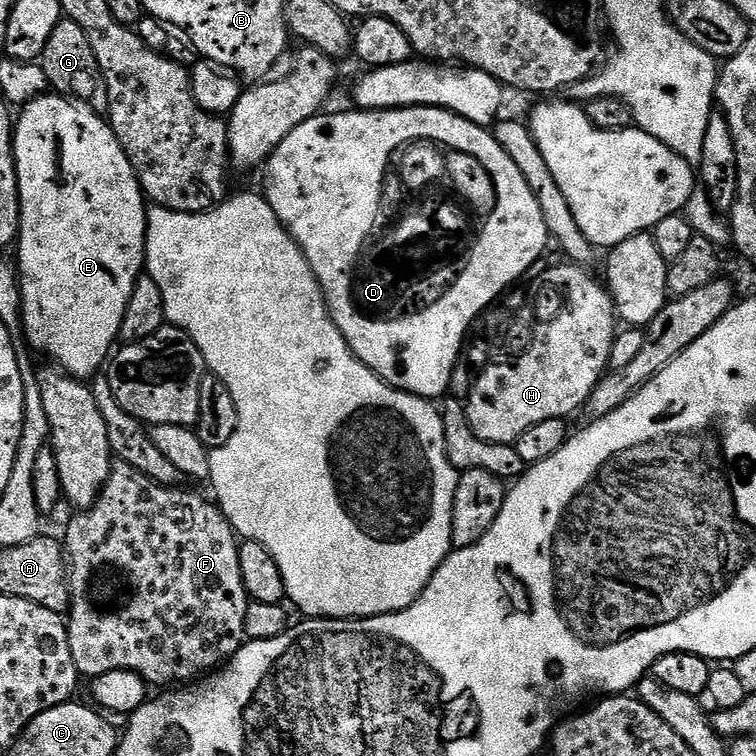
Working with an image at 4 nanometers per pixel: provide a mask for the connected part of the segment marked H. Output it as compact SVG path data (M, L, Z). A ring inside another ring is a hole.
M564 262L561 268L549 267L547 271L548 280L556 280L556 284L564 284L564 288L568 288L568 304L564 304L560 320L536 336L536 344L532 344L532 356L528 356L528 360L524 360L524 364L520 364L520 368L516 368L516 372L512 372L512 376L500 384L500 392L496 392L492 400L484 400L484 396L466 396L470 426L474 434L486 442L515 445L516 440L530 430L530 426L547 420L564 420L571 412L579 413L609 367L610 350L618 331L618 317L607 287L599 279L591 280L583 267L568 262Z

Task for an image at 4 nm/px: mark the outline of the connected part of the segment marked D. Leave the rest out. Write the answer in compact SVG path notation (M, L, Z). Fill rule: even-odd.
M388 108L384 112L351 111L332 112L329 116L317 114L299 124L294 130L290 130L290 134L286 134L286 138L266 161L266 167L263 169L265 172L262 195L270 202L274 214L284 223L284 229L296 239L304 252L304 257L310 262L316 280L320 283L320 290L324 293L324 300L328 303L332 320L338 326L342 338L346 338L353 354L375 376L381 376L390 387L421 396L423 400L436 402L445 395L443 392L452 384L452 371L456 368L456 359L459 356L461 359L462 349L465 347L466 337L472 325L480 319L484 309L496 303L525 275L523 272L543 254L544 247L550 244L546 222L542 222L542 210L538 210L538 202L530 186L526 186L526 178L522 178L518 166L510 162L510 154L506 154L506 150L498 146L493 133L487 127L455 116L445 108ZM404 140L475 140L482 147L474 156L476 166L472 168L472 172L466 170L468 184L455 184L450 198L432 198L436 200L405 198L401 204L376 204L376 196L380 196L380 172L384 172L384 156L388 156L388 152L392 152L396 144L404 144ZM478 160L484 160L484 164L488 164L492 172L482 172Z

